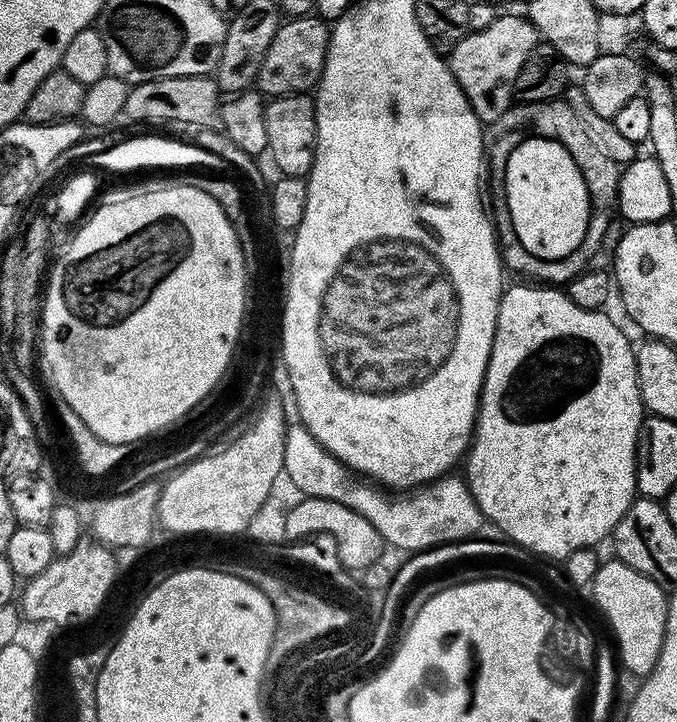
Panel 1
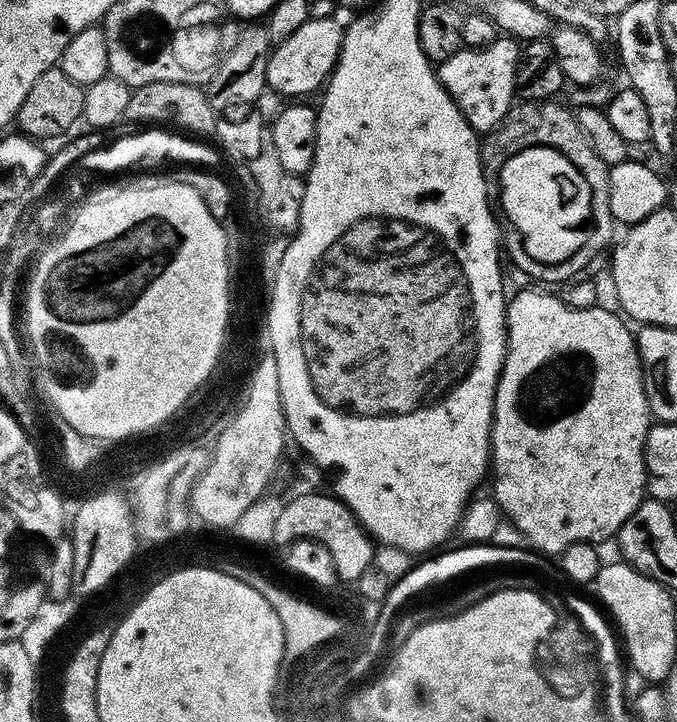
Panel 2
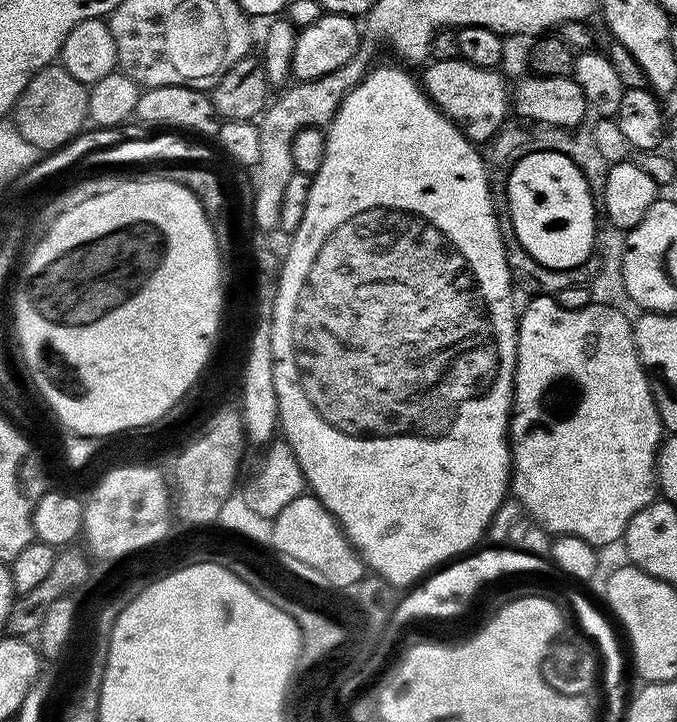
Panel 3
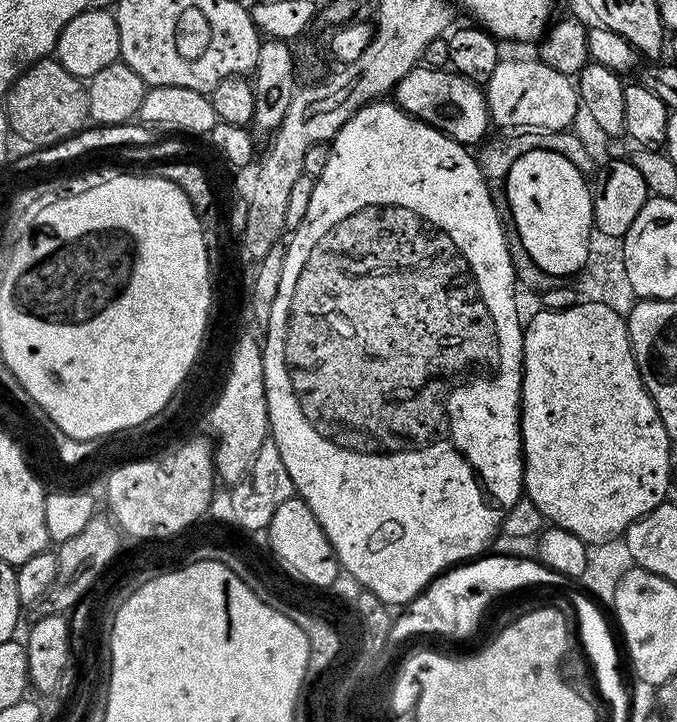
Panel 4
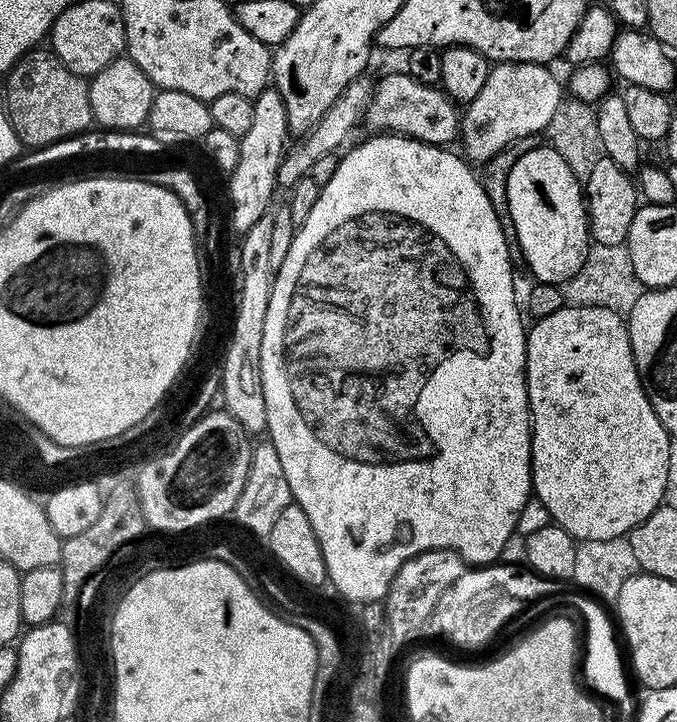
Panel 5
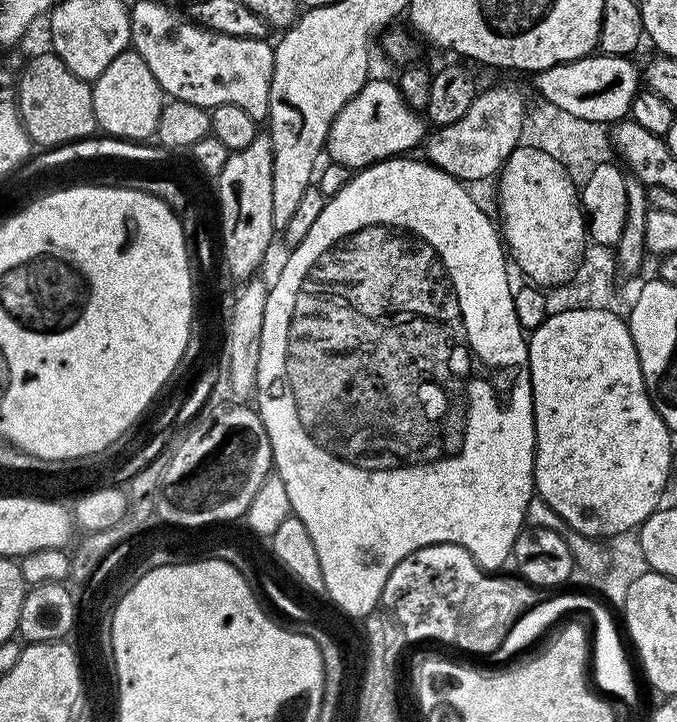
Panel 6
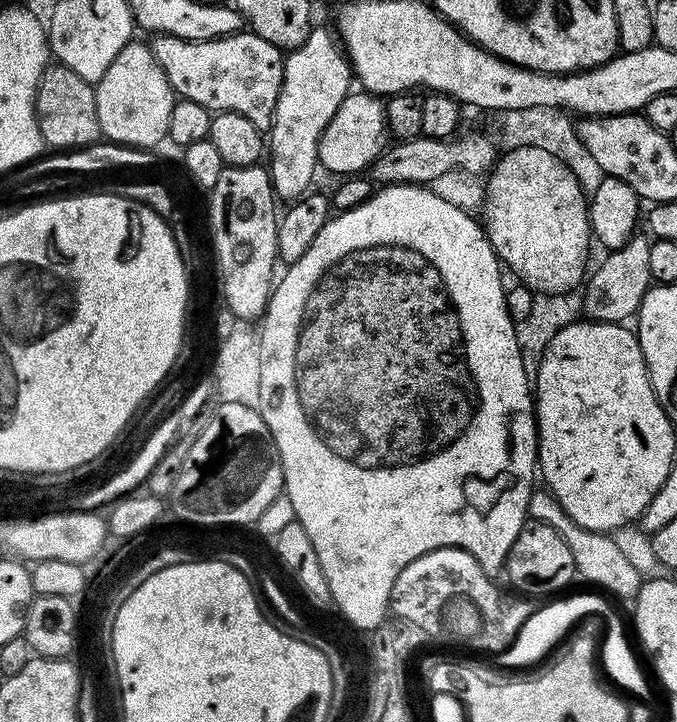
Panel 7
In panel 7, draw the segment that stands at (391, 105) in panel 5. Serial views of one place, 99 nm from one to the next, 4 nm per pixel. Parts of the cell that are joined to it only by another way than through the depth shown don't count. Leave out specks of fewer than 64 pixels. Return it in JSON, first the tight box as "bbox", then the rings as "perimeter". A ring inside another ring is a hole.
{"bbox":[317,90,386,174],"perimeter":[[[363,90],[353,91],[347,95],[338,106],[337,112],[330,118],[317,147],[319,156],[319,167],[328,174],[360,174],[375,162],[377,156],[386,148],[386,125],[384,122],[384,100],[379,96],[373,96],[370,92]]]}

